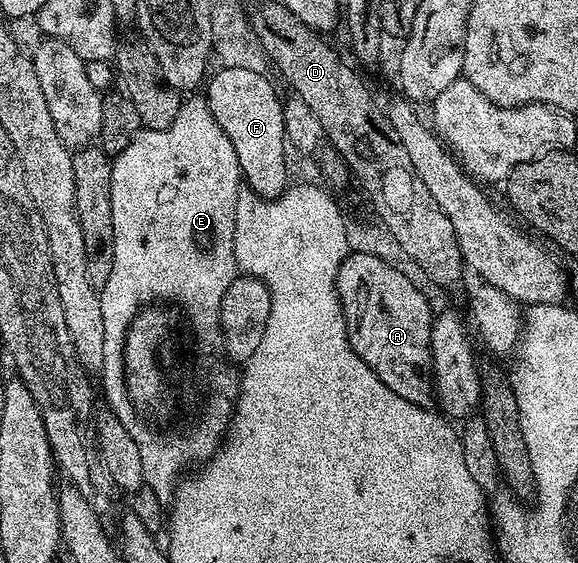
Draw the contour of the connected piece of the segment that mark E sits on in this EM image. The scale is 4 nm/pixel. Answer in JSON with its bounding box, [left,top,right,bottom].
[100,96,244,384]

